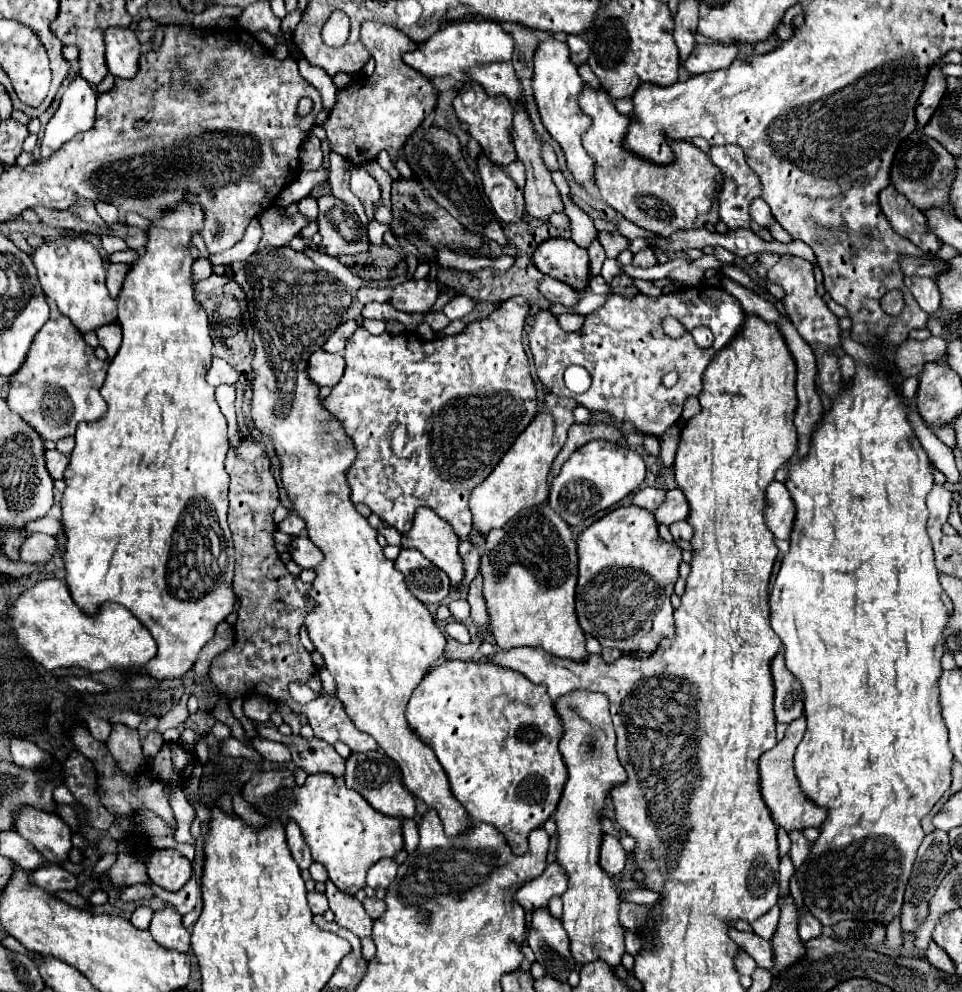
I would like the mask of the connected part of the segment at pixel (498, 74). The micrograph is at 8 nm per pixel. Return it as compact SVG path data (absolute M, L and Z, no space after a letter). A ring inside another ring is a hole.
M465 20L465 22L455 22L447 24L441 28L431 40L423 42L415 52L409 52L403 56L403 60L423 72L429 78L437 76L453 76L459 82L465 80L475 80L479 82L489 96L505 94L513 108L523 108L521 102L521 82L515 76L511 56L513 56L513 36L507 34L501 24L493 20Z

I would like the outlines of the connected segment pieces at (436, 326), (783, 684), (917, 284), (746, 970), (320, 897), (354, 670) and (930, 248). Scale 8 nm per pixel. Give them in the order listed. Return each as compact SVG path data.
M437 312L437 314L427 314L423 322L427 322L435 332L439 332L449 324L449 318L443 312Z
M779 652L771 662L771 674L775 684L775 722L789 724L803 714L803 692L799 682L787 672L783 654Z
M907 276L905 278L905 286L911 290L911 294L915 296L917 304L927 312L935 312L939 308L941 302L941 292L939 286L933 278L917 278L917 276Z
M741 954L741 958L737 960L737 968L739 968L739 972L741 972L741 974L751 976L751 974L755 972L757 964L755 964L755 960L753 960L749 954Z
M309 892L309 908L313 914L323 914L329 906L327 906L327 898L323 892Z
M291 246L251 254L249 260L239 270L235 270L233 280L245 292L249 316L253 318L253 326L257 330L257 336L253 338L255 378L251 420L253 426L273 442L275 452L281 460L281 484L293 504L293 514L305 520L305 532L309 540L323 552L323 560L315 566L315 580L311 582L311 590L307 592L307 598L313 600L315 606L305 616L305 628L311 642L315 644L315 650L323 656L325 668L337 682L337 698L343 702L347 716L359 730L373 736L381 750L399 764L405 788L415 798L421 798L429 808L437 810L449 836L455 836L469 828L467 812L451 794L449 780L437 756L413 734L405 720L405 706L409 702L409 696L423 680L429 666L443 654L445 636L437 628L431 612L407 592L403 574L395 568L395 562L383 554L383 548L377 542L375 528L371 528L367 518L363 518L355 510L349 496L351 488L347 482L347 470L357 458L355 444L343 432L341 420L335 420L335 416L325 412L319 396L319 386L311 382L307 374L309 356L319 350L327 342L329 334L341 324L341 316L351 304L351 294L341 280L337 280L329 272L321 272L309 256L305 256L303 252L295 252Z
M891 184L881 190L879 204L893 230L909 238L925 254L935 254L941 248L935 236L931 236L931 232L927 232L927 228L923 226L925 224L923 212L919 212L919 208L909 204L905 196L897 194Z

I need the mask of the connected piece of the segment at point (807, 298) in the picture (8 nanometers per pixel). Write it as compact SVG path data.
M781 256L779 262L773 268L769 268L765 280L773 282L785 290L785 296L781 300L785 306L785 314L797 328L799 336L811 346L815 360L817 360L817 388L825 396L835 398L839 394L839 390L843 388L839 356L835 354L835 350L841 348L841 326L839 326L839 318L827 308L825 300L815 292L813 264L803 258L797 258L797 256Z

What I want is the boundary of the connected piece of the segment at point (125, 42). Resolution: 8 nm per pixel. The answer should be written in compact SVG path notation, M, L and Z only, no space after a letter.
M111 26L105 30L105 62L113 76L131 78L137 72L141 44L131 28Z

